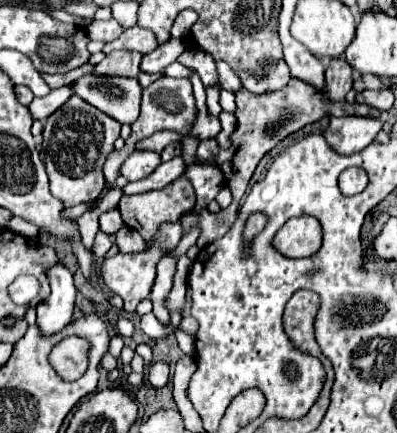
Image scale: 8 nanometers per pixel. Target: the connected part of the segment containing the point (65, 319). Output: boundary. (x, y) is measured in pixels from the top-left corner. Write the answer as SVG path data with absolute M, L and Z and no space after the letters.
M63 263L49 269L49 283L51 283L49 299L37 305L37 325L43 337L55 335L71 323L77 295L73 277Z

